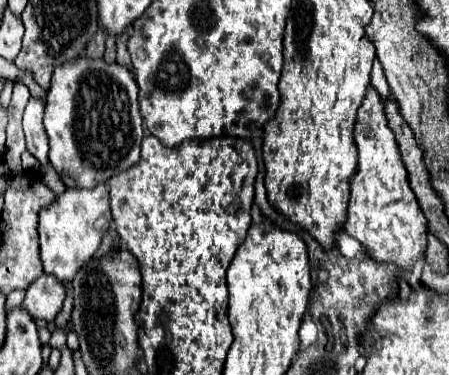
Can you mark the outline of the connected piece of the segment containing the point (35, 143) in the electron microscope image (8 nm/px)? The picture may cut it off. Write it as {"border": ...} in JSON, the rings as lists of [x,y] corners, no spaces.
{"border":[[[30,97],[26,109],[24,109],[24,135],[28,151],[42,163],[48,163],[48,137],[42,125],[44,117],[44,101]]]}

